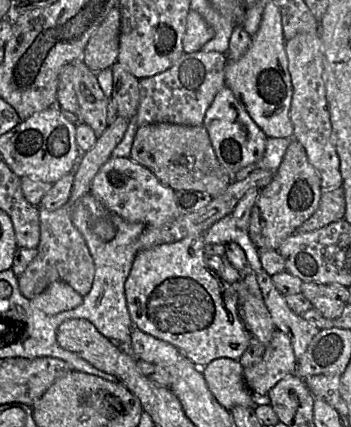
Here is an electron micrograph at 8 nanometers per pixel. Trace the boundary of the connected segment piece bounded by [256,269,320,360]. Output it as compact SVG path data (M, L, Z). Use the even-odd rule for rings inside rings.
M264 269L256 273L256 278L276 330L289 337L298 360L320 329L288 307L284 296L276 289L271 276Z

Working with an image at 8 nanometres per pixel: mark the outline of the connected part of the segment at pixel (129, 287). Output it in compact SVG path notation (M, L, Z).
M204 234L140 250L125 281L127 308L136 328L178 349L203 369L219 358L239 360L252 335L238 314L238 297L205 262Z

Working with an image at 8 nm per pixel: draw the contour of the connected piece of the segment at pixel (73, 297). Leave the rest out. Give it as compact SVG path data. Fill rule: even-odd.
M63 281L52 283L41 294L31 299L31 304L52 316L64 311L72 310L83 301L83 296Z

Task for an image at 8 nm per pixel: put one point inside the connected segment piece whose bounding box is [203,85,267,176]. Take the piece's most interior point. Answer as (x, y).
(238, 141)

